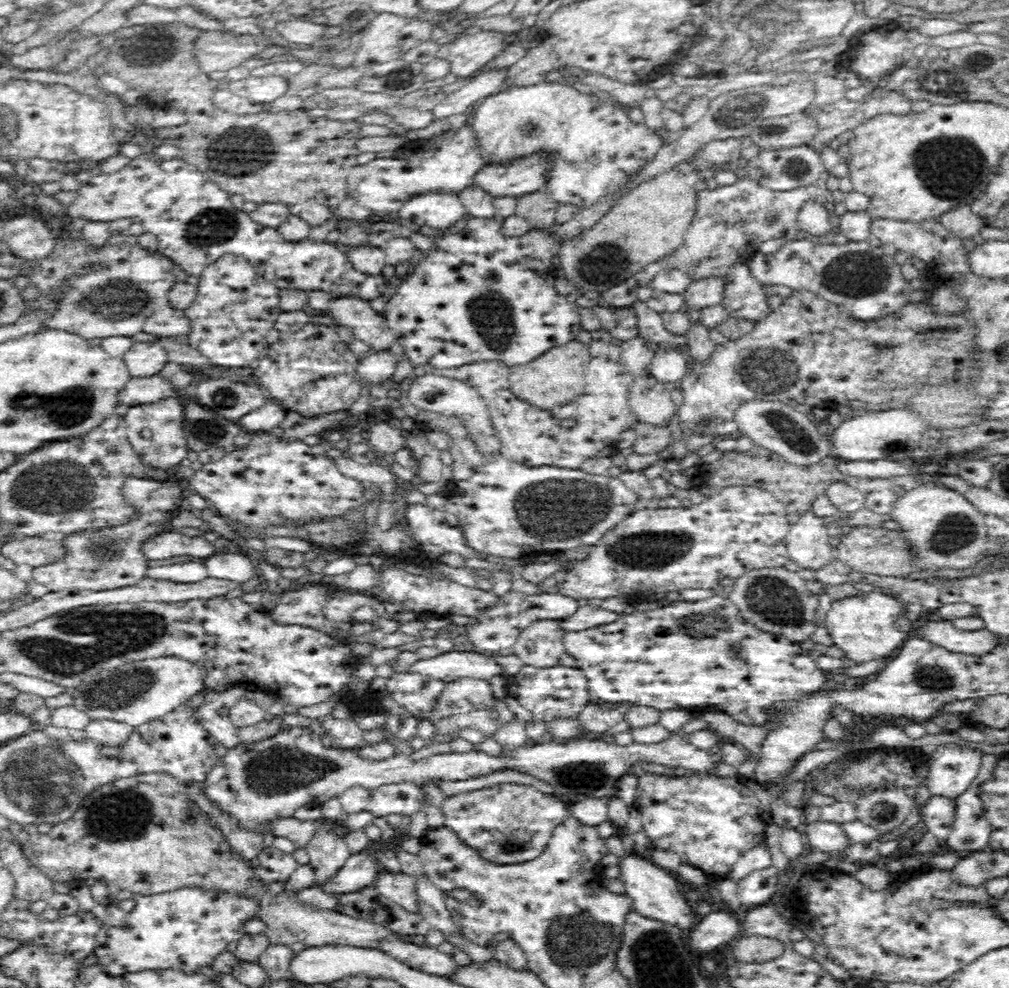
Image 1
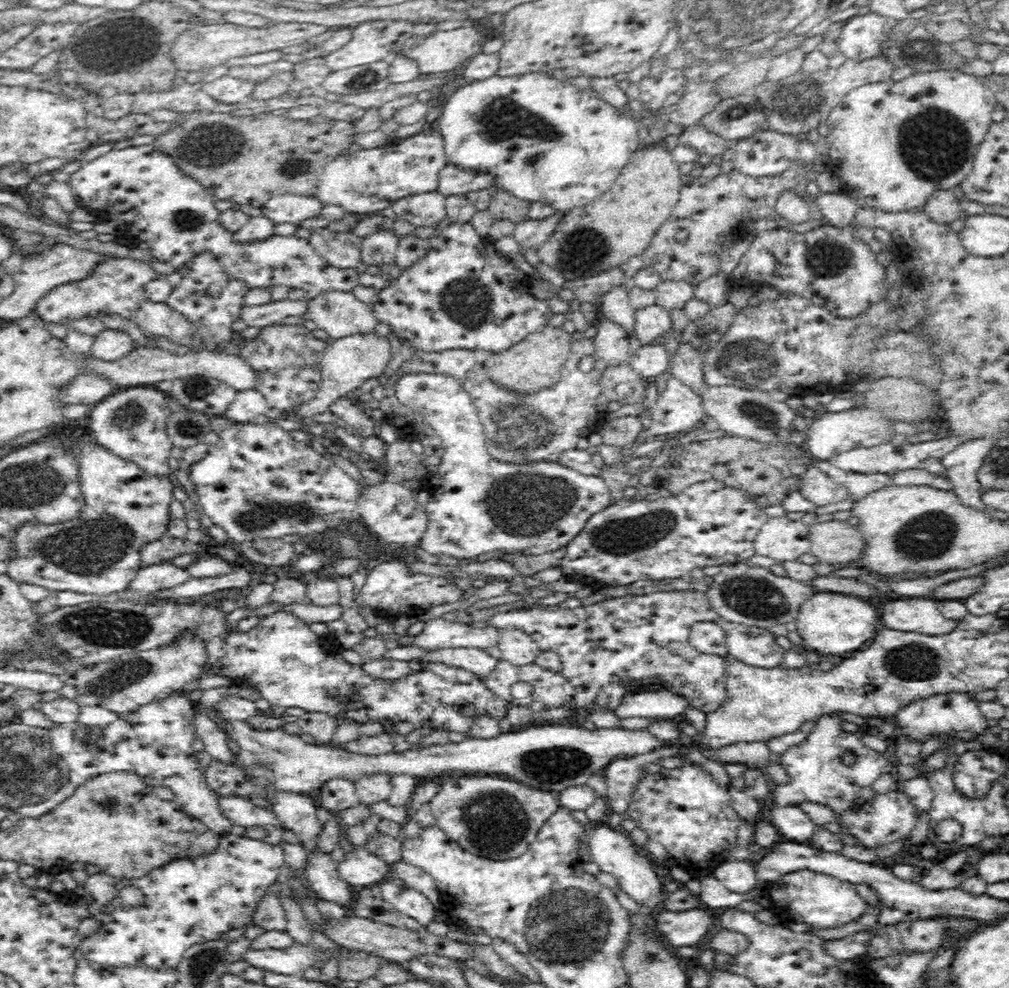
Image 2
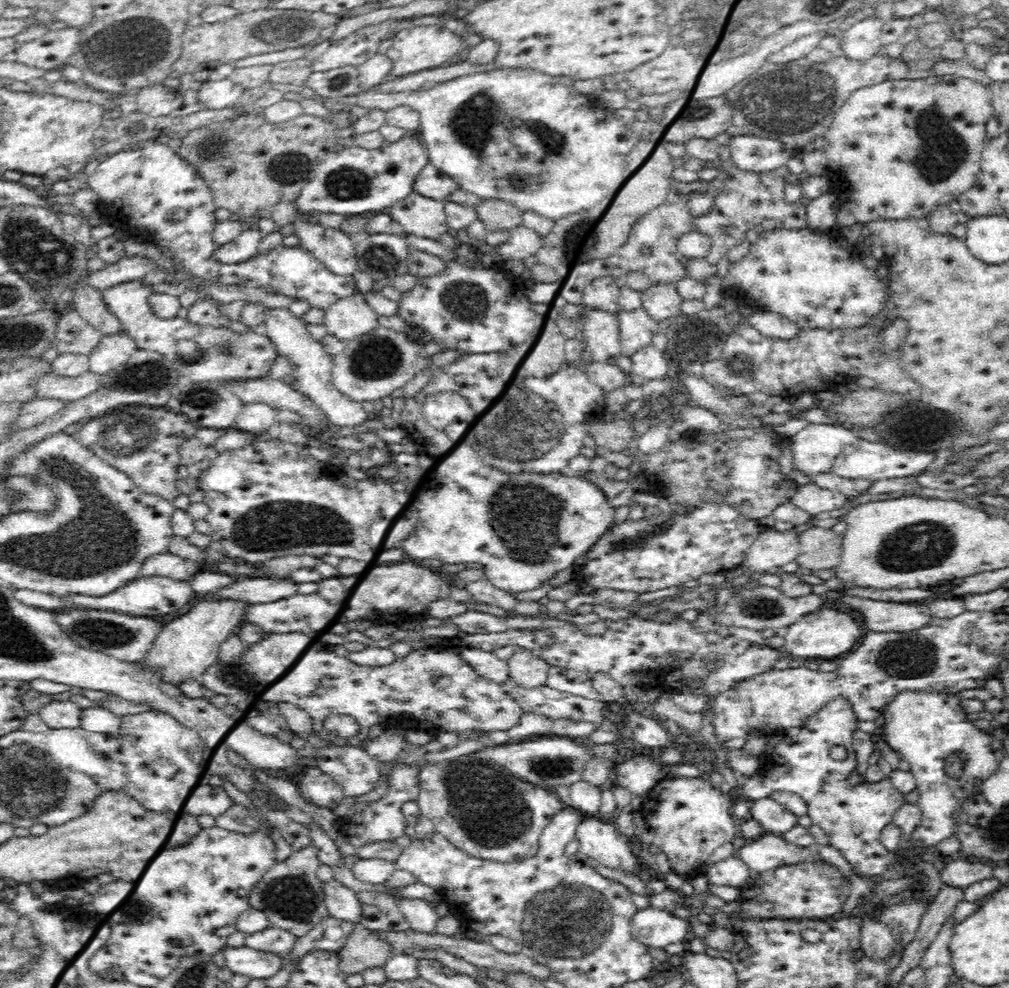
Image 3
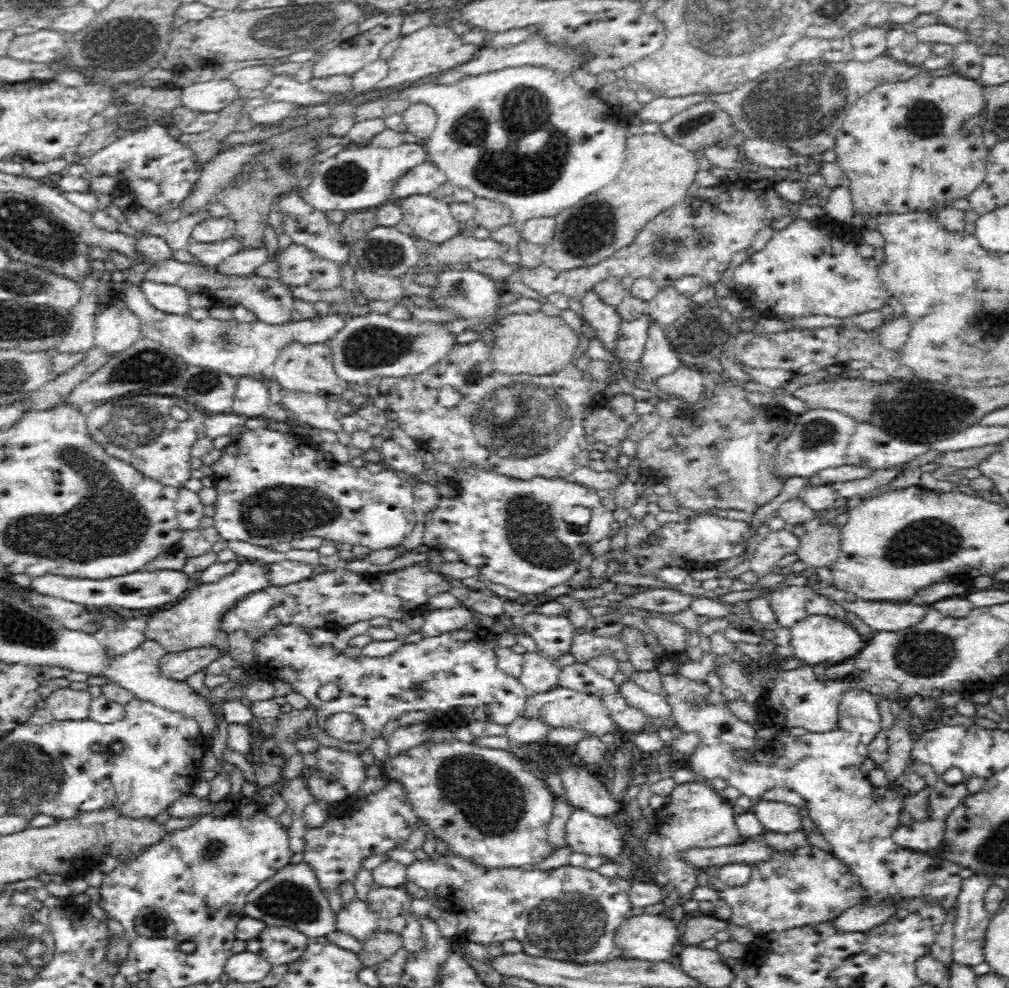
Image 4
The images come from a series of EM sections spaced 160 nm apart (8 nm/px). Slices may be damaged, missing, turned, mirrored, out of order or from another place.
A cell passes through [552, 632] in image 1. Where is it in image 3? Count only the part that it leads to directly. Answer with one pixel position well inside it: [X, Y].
[525, 666]

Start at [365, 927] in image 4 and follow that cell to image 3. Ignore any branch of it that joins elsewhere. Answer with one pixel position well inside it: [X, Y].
[343, 904]

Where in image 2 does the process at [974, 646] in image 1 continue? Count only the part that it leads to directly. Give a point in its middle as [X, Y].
[919, 616]

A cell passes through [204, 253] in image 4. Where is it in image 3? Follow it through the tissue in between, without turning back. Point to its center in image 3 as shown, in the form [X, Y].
[244, 247]

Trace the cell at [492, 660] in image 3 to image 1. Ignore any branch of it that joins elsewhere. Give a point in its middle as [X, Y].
[460, 663]

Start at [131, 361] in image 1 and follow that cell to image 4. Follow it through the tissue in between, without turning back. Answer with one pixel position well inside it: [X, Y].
[117, 329]

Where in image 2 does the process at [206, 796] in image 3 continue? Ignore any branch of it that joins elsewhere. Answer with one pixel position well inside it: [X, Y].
[240, 812]

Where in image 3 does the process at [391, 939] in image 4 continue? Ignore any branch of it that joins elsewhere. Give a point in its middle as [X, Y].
[364, 951]

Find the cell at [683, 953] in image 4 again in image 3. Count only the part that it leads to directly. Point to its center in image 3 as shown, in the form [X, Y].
[719, 977]

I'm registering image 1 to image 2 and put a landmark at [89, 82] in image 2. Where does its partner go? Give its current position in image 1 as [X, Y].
[121, 82]

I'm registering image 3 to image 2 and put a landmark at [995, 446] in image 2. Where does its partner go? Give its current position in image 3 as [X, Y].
[986, 454]

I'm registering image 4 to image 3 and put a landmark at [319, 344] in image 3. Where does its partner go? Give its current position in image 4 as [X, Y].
[312, 336]

